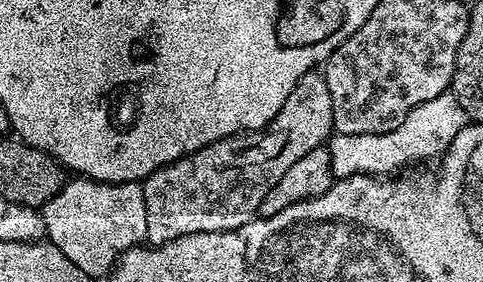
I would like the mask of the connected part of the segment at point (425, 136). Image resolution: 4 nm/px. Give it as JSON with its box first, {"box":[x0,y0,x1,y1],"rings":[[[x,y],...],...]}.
{"box":[327,91,467,178],"rings":[[[452,91],[444,92],[439,94],[439,98],[431,98],[431,102],[423,102],[419,106],[415,106],[415,110],[411,110],[411,114],[407,114],[407,118],[403,118],[403,122],[399,122],[399,126],[395,126],[395,130],[391,130],[387,134],[330,135],[327,147],[331,154],[331,170],[334,177],[337,178],[358,174],[384,177],[386,174],[396,173],[398,170],[404,169],[401,167],[411,163],[412,160],[429,160],[432,156],[440,157],[449,149],[449,144],[455,138],[455,134],[459,134],[459,130],[464,128],[466,123],[467,117],[463,106],[459,106]]]}

